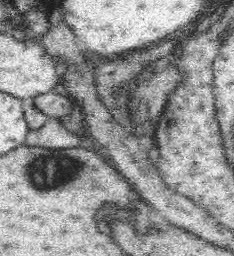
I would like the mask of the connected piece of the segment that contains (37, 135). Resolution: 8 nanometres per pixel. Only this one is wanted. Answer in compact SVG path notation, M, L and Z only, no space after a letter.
M49 117L48 123L42 128L38 130L29 129L25 144L49 149L74 148L78 147L80 139L80 136L62 125L59 119Z

